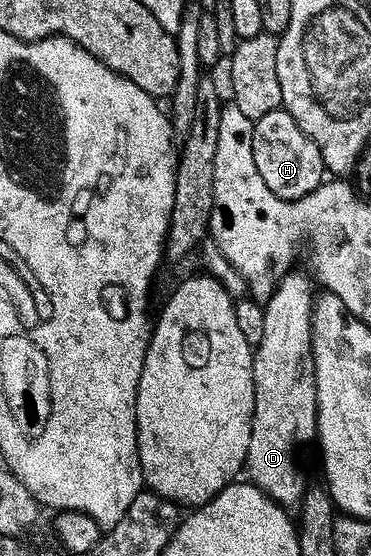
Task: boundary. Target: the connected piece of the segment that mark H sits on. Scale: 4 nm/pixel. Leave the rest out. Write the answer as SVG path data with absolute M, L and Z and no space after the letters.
M283 108L267 112L267 116L254 121L253 155L255 168L259 168L259 176L263 176L267 188L275 192L275 196L288 201L315 192L327 178L319 148L297 127L293 117Z

